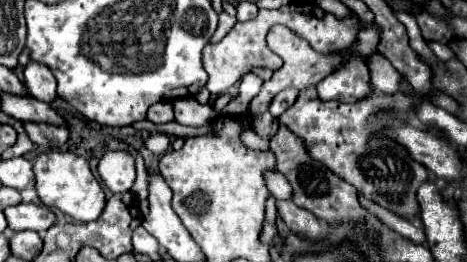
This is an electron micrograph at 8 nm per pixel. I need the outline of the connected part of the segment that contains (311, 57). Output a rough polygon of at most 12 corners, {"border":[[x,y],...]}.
{"border":[[284,25],[268,33],[268,47],[284,59],[252,99],[248,115],[266,111],[286,87],[316,85],[332,57],[320,57]]}

